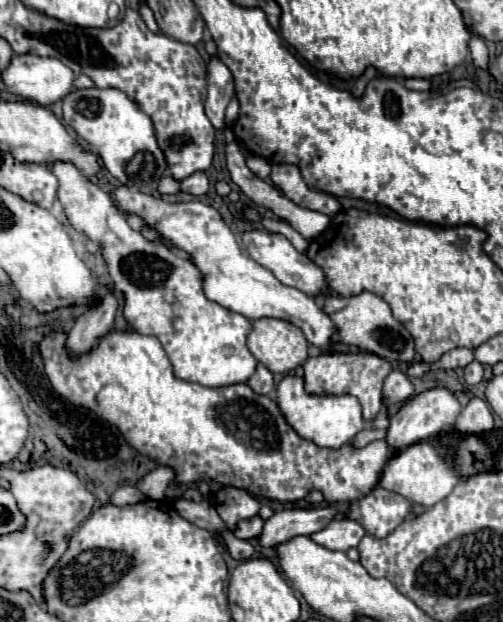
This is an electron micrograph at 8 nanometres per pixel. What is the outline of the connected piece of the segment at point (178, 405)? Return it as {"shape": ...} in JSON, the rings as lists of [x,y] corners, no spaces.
{"shape":[[[52,331],[38,343],[52,387],[72,405],[90,409],[98,417],[104,417],[104,421],[116,425],[120,433],[124,433],[124,439],[142,455],[154,459],[158,465],[174,467],[176,481],[196,483],[198,479],[214,479],[222,485],[244,487],[256,497],[278,501],[296,501],[308,491],[318,489],[324,493],[328,503],[350,503],[368,495],[378,485],[382,469],[388,463],[386,441],[372,441],[364,449],[352,449],[352,445],[342,449],[322,449],[316,443],[302,439],[286,423],[282,413],[278,413],[278,403],[266,395],[254,393],[246,383],[212,389],[178,379],[172,373],[172,365],[156,337],[148,337],[138,331],[108,331],[100,337],[96,347],[80,357],[68,353],[66,339],[68,335],[64,331]]]}

